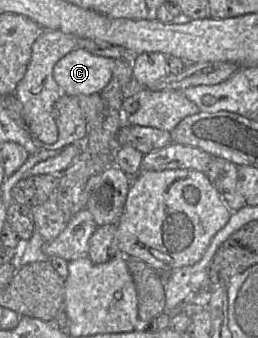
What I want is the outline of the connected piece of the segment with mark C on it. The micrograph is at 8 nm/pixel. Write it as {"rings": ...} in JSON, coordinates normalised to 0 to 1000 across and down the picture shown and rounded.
{"rings":[[[298,142],[240,169],[205,201],[205,228],[240,278],[298,287],[306,281],[353,281],[388,275],[422,246],[434,228],[446,178],[395,166],[372,166],[341,151]]]}

